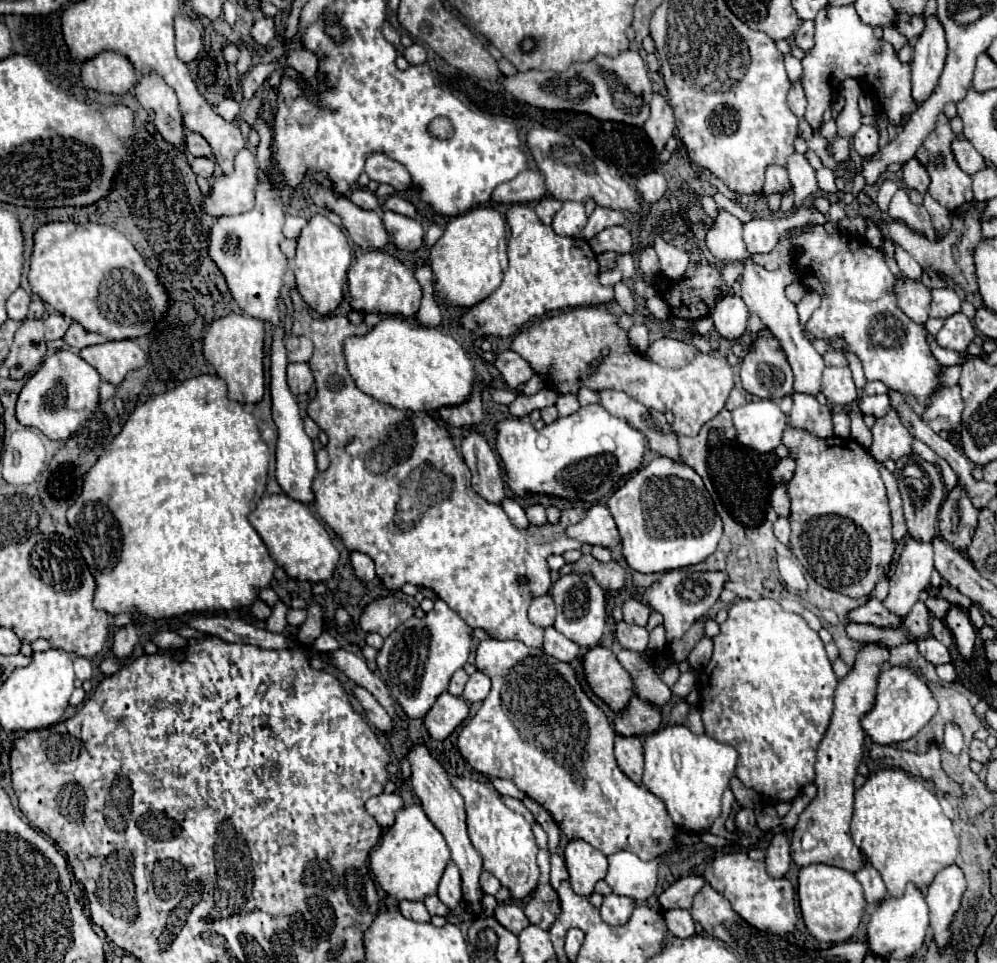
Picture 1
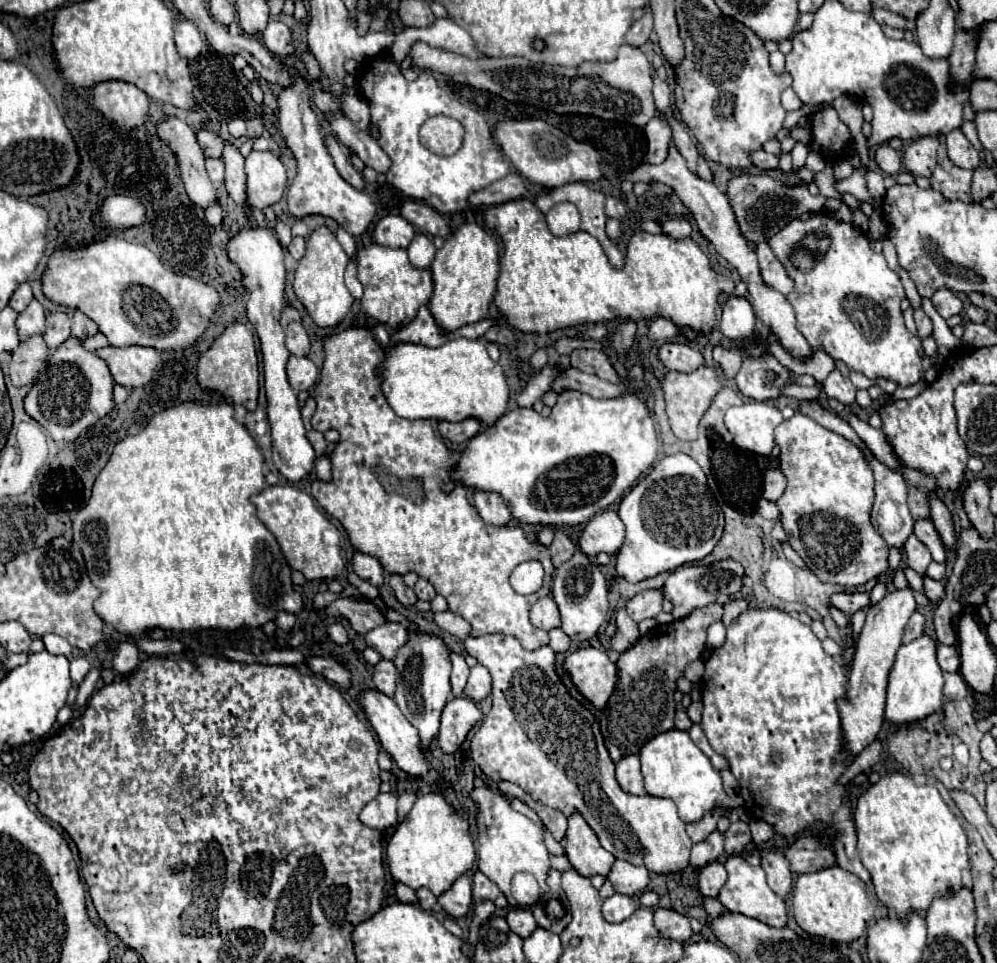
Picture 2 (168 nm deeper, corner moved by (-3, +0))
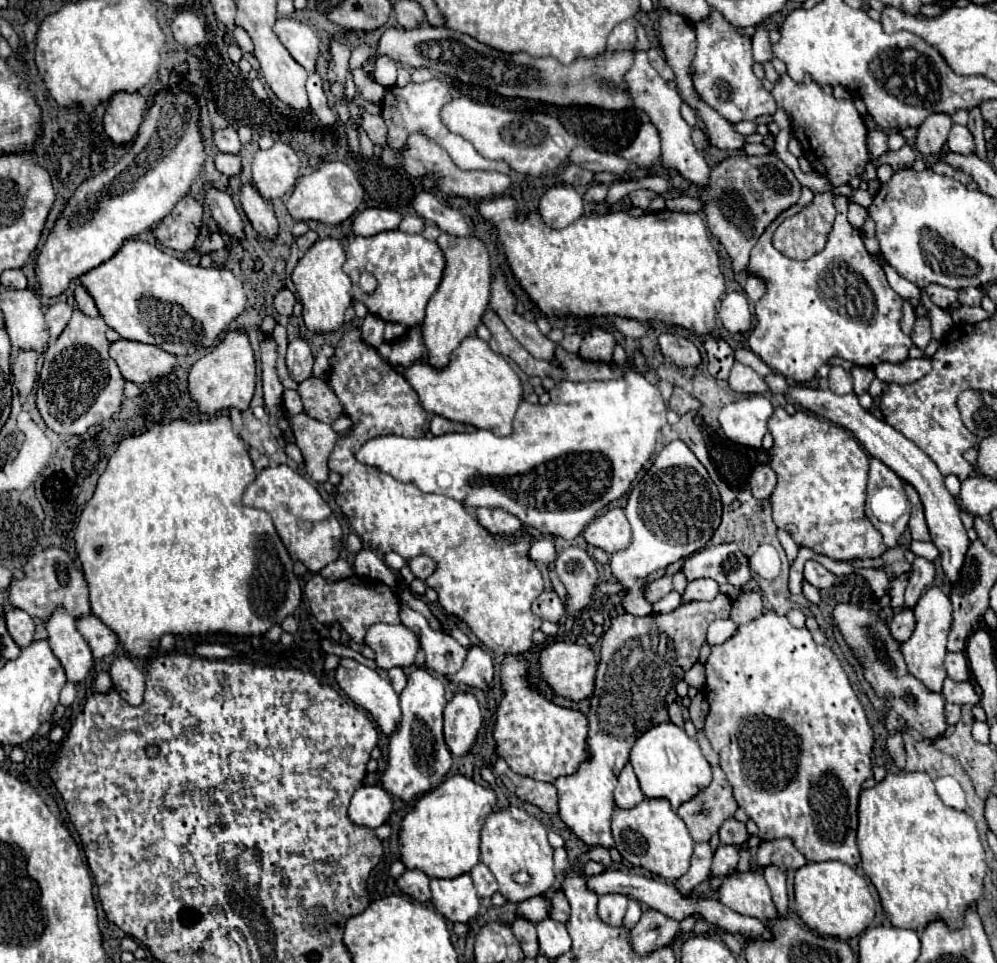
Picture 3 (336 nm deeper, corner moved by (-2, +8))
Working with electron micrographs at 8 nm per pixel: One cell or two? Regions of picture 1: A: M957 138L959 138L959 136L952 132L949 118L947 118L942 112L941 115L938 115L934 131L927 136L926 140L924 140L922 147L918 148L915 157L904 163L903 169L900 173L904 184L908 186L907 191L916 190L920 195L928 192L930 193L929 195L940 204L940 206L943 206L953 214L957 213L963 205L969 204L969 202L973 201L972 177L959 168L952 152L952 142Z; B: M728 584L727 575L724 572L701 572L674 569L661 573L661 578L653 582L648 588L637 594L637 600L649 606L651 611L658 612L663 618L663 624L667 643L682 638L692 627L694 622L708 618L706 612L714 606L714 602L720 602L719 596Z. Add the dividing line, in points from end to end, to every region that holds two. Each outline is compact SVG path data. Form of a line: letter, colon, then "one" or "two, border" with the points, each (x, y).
A: two, border (915, 156), (915, 159), (924, 168), (929, 178), (928, 191)
B: one

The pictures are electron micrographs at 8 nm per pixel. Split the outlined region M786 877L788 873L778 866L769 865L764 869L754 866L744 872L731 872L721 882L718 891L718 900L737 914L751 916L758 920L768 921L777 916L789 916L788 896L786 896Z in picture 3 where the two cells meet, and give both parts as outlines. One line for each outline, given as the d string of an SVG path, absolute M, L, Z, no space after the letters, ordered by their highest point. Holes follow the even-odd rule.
M769 865L763 869L764 878L770 888L773 902L777 908L778 916L789 916L788 910L788 896L786 896L786 877L788 873L780 870L778 866Z
M757 866L744 872L731 872L721 882L718 891L718 900L728 906L737 914L751 916L758 920L768 921L778 916L777 908L773 902L772 894L766 879L764 878L763 869Z

